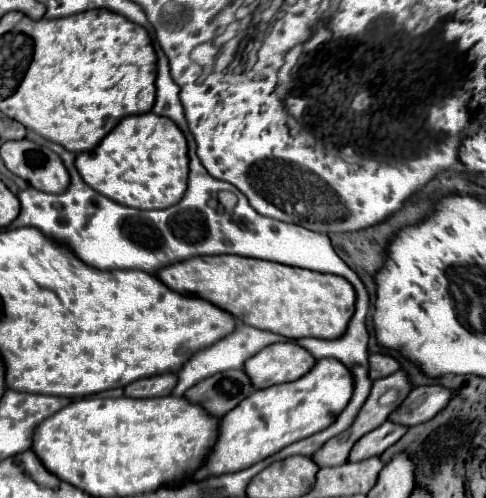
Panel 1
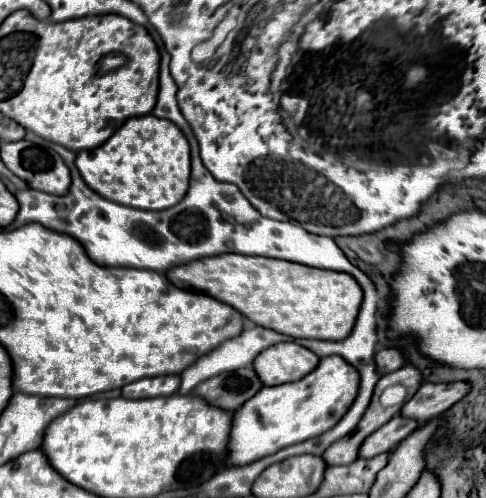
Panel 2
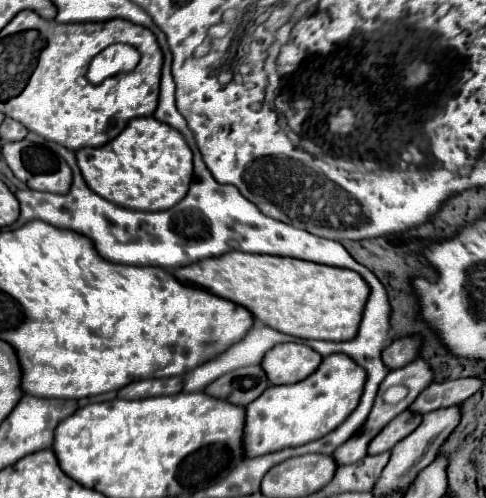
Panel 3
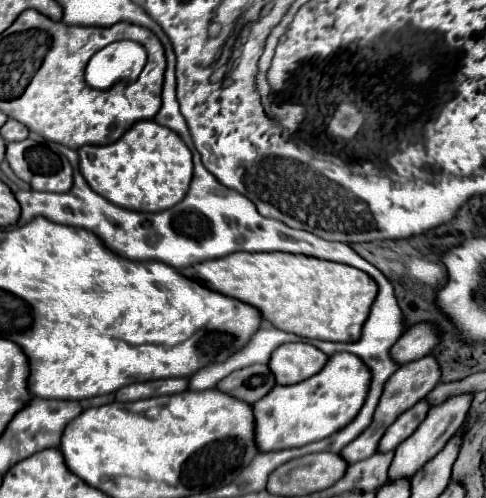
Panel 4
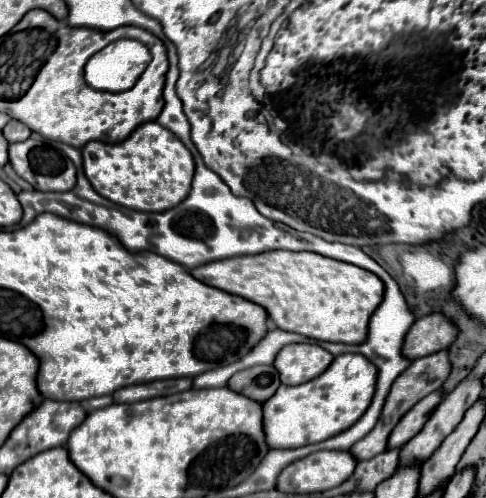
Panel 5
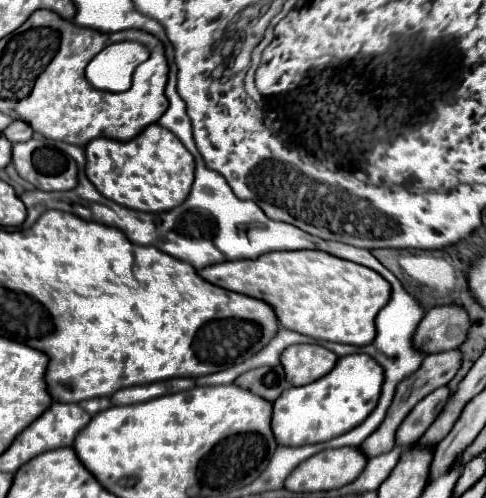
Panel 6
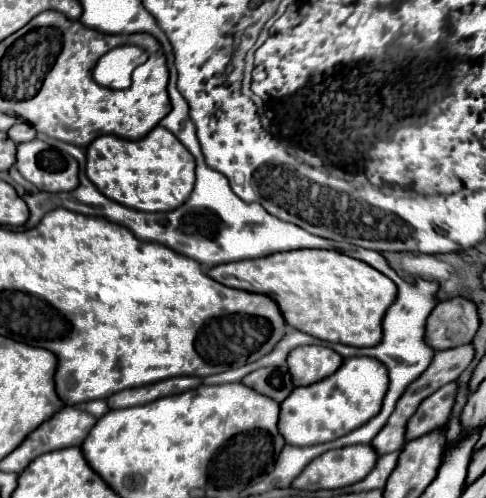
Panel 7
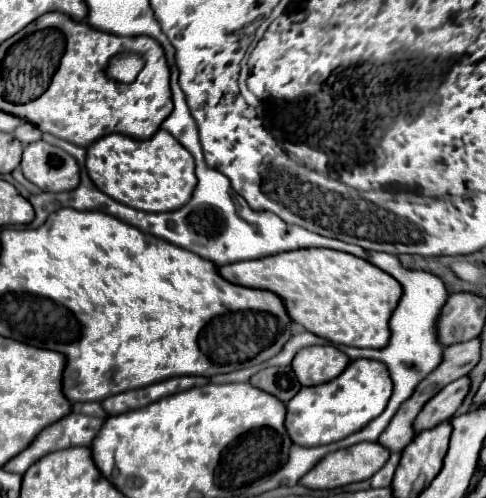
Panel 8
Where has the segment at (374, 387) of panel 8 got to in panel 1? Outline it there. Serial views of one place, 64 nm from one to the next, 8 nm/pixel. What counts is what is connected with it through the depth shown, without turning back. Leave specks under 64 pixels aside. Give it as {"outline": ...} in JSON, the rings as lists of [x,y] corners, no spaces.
{"outline":[[[334,358],[318,360],[306,376],[294,382],[252,392],[248,400],[242,400],[236,408],[232,408],[232,412],[228,412],[228,416],[220,418],[218,444],[212,446],[212,452],[208,452],[204,468],[200,468],[200,472],[192,476],[192,480],[200,482],[210,476],[244,470],[276,454],[276,450],[294,444],[302,438],[308,438],[314,432],[320,432],[322,428],[328,428],[344,410],[344,404],[348,404],[350,398],[352,374],[344,364],[340,364]]]}

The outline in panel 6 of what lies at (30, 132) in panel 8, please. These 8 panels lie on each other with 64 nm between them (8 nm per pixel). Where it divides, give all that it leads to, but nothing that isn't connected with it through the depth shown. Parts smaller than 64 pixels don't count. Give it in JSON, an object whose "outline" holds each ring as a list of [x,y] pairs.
{"outline":[[[14,120],[14,122],[4,130],[4,136],[6,136],[12,144],[16,144],[16,142],[26,142],[26,140],[32,138],[32,134],[34,134],[34,130],[32,130],[28,124],[24,124],[22,120]]]}

